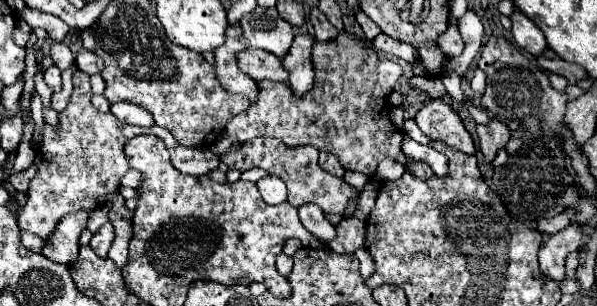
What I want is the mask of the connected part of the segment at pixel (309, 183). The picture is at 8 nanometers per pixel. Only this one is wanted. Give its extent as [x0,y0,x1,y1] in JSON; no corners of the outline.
[221,137,363,215]

